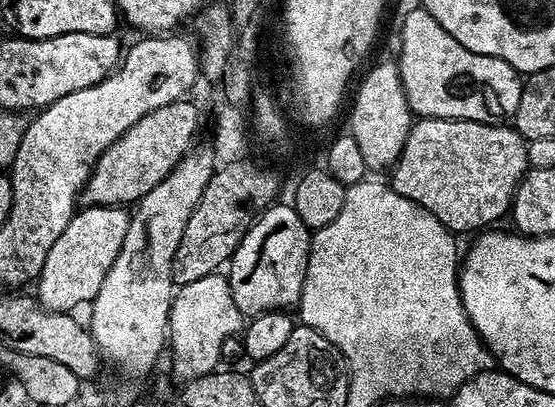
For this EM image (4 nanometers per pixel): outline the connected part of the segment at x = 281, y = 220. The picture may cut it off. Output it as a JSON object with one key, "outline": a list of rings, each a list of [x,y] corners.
{"outline":[[[275,202],[253,221],[228,261],[228,279],[232,299],[243,317],[253,318],[261,312],[281,312],[297,305],[302,297],[310,257],[311,229],[289,203]]]}

